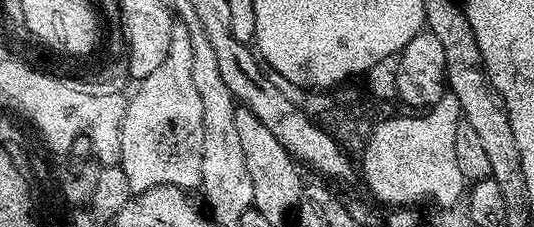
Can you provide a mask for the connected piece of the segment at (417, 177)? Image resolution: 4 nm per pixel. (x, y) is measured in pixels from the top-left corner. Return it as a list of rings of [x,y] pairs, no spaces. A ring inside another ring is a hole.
[[[447,92],[432,108],[420,114],[409,115],[413,116],[389,118],[374,125],[368,144],[361,153],[368,188],[377,199],[387,203],[387,206],[411,206],[425,198],[432,198],[441,206],[451,206],[456,201],[458,203],[464,195],[467,182],[455,159],[455,133],[463,118],[458,98]]]

